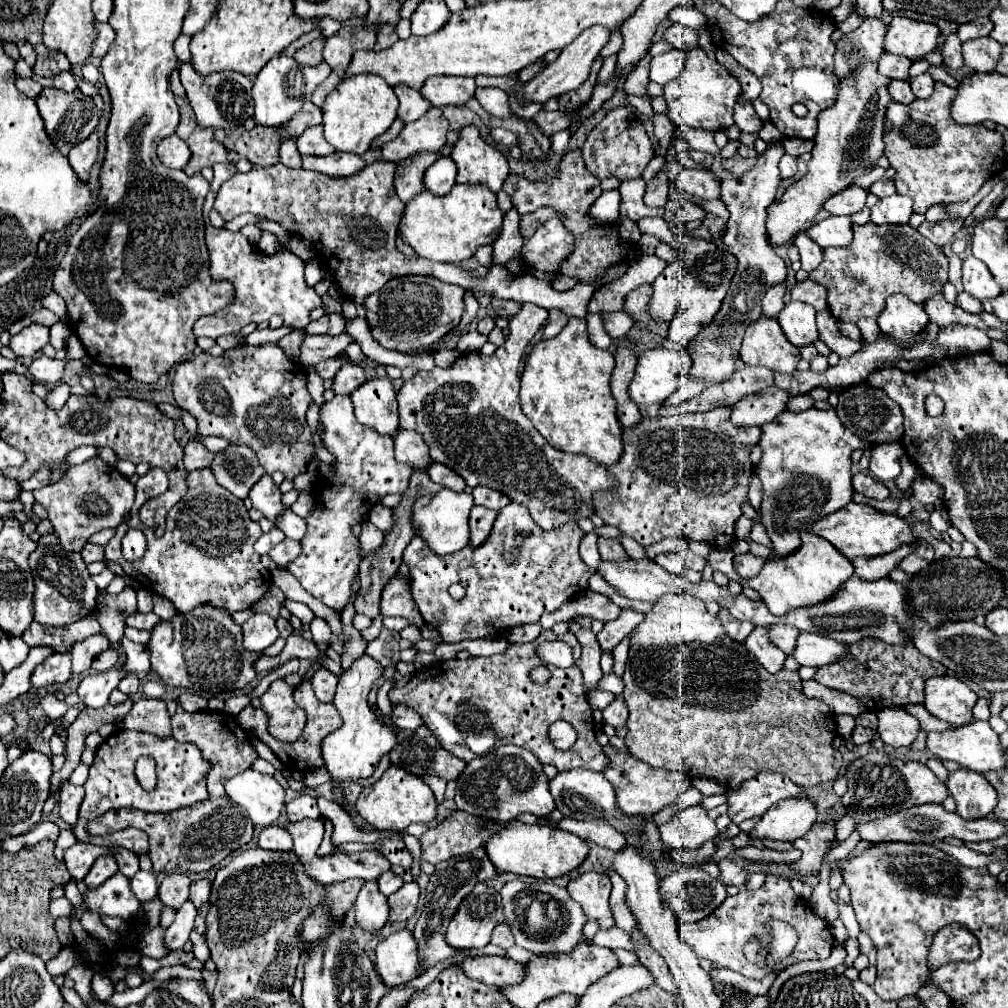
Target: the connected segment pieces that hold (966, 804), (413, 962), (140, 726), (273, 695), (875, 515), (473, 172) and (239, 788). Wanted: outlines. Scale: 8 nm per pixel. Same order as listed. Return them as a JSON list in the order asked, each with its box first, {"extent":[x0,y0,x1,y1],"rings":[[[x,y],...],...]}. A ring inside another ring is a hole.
[{"extent":[946,770,998,820],"rings":[[[970,770],[950,772],[946,786],[950,796],[956,800],[956,812],[966,820],[988,816],[998,802],[996,790],[990,786],[990,782],[982,774]]]},{"extent":[374,930,424,988],"rings":[[[410,930],[394,932],[384,942],[380,942],[374,964],[388,988],[410,982],[424,970],[418,956],[418,942]]]},{"extent":[120,698,172,738],"rings":[[[142,698],[142,700],[134,702],[130,712],[124,716],[120,728],[146,732],[146,734],[154,734],[160,738],[172,736],[166,702],[164,700],[150,700],[150,698]]]},{"extent":[262,680,306,742],"rings":[[[276,680],[262,694],[262,710],[268,714],[270,734],[284,742],[296,742],[306,724],[306,714],[292,698],[294,688],[284,680]]]},{"extent":[810,502,916,560],"rings":[[[850,502],[848,506],[844,506],[836,514],[828,514],[828,516],[820,518],[818,522],[814,522],[810,526],[810,532],[828,540],[848,560],[854,560],[858,556],[868,556],[868,558],[882,556],[882,554],[888,554],[904,544],[916,544],[912,530],[908,528],[908,524],[900,516],[886,514],[886,512],[880,512],[868,504],[856,504],[856,502]]]},{"extent":[450,126,508,192],"rings":[[[476,126],[460,130],[450,158],[456,162],[458,183],[486,184],[492,192],[500,192],[508,178],[508,160],[498,148],[480,138]]]},{"extent":[226,770,286,828],"rings":[[[246,770],[234,776],[226,784],[228,796],[248,810],[254,826],[266,828],[276,824],[284,810],[286,792],[274,776],[266,776],[256,770]]]}]

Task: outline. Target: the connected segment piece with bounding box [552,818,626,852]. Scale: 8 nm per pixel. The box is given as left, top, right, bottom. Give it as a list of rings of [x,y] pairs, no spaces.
[[[564,818],[552,826],[558,826],[560,830],[572,832],[576,836],[580,836],[582,840],[592,840],[598,846],[610,848],[610,850],[620,850],[624,846],[624,834],[620,834],[620,830],[608,826],[608,822],[604,820],[592,820],[592,822],[580,822],[580,820],[570,820]]]

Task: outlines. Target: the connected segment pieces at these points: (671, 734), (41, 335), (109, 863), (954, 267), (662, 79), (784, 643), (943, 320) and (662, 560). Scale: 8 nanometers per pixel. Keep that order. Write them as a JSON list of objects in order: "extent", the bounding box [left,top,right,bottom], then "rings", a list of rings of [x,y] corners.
[{"extent":[622,594,842,790],"rings":[[[666,594],[654,604],[652,612],[648,612],[644,622],[640,626],[636,626],[636,630],[632,632],[628,662],[626,662],[626,670],[624,670],[622,678],[624,678],[622,696],[630,708],[630,718],[626,722],[628,734],[626,734],[624,742],[634,758],[640,758],[642,762],[646,762],[650,766],[664,768],[664,770],[678,770],[682,774],[688,774],[690,778],[712,778],[730,790],[740,788],[740,784],[744,780],[754,778],[762,770],[780,772],[798,786],[814,786],[818,782],[834,780],[842,768],[842,754],[832,748],[832,740],[836,736],[836,718],[834,718],[832,710],[824,702],[804,696],[802,680],[800,680],[798,672],[780,670],[776,674],[768,674],[764,670],[764,666],[760,666],[760,662],[756,662],[756,658],[746,650],[744,644],[740,644],[740,642],[728,638],[728,634],[724,634],[724,628],[720,626],[718,616],[710,614],[706,610],[706,604],[692,594]]]},{"extent":[10,324,48,358],"rings":[[[32,324],[20,334],[12,336],[10,348],[20,358],[34,358],[48,344],[48,328],[42,324]]]},{"extent":[84,854,118,888],"rings":[[[104,854],[104,858],[98,858],[98,862],[92,864],[90,872],[86,874],[84,882],[88,888],[96,888],[102,882],[106,882],[110,876],[114,876],[118,872],[118,864],[116,858],[112,854]]]},{"extent":[948,255,964,293],"rings":[[[957,255],[949,258],[948,278],[955,285],[958,293],[964,291],[962,285],[962,260]]]},{"extent":[650,48,686,84],"rings":[[[672,48],[666,54],[654,56],[650,62],[650,80],[656,84],[668,84],[672,80],[676,80],[684,68],[686,62],[686,54]]]},{"extent":[770,624,800,654],"rings":[[[774,624],[774,626],[770,626],[770,638],[772,638],[772,642],[780,650],[784,650],[786,654],[792,654],[792,650],[796,646],[798,634],[800,634],[800,630],[796,626],[792,626],[792,624]]]},{"extent":[924,294,988,332],"rings":[[[936,294],[934,298],[930,298],[930,300],[924,304],[924,310],[926,310],[926,314],[928,314],[928,320],[934,322],[934,324],[938,324],[940,328],[950,326],[950,324],[968,324],[968,326],[976,326],[976,328],[980,328],[980,330],[984,330],[984,332],[988,330],[980,316],[972,316],[972,314],[968,314],[966,310],[948,304],[942,294]]]},{"extent":[654,552,684,574],"rings":[[[668,552],[668,554],[658,554],[654,558],[662,568],[666,568],[672,574],[682,574],[684,572],[684,554]]]}]

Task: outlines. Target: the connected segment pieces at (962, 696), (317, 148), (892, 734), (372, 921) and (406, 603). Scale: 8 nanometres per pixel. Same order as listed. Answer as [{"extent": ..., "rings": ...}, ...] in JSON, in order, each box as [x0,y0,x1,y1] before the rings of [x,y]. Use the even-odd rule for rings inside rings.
[{"extent":[924,676,978,726],"rings":[[[936,676],[926,682],[924,708],[932,716],[952,726],[964,726],[972,722],[972,708],[976,700],[978,696],[958,678]]]},{"extent":[296,126,334,156],"rings":[[[314,126],[308,128],[298,140],[296,140],[298,152],[302,156],[328,156],[334,152],[334,148],[326,142],[324,134],[322,134],[322,126]]]},{"extent":[878,708,920,748],"rings":[[[886,708],[878,712],[878,734],[884,744],[900,748],[910,746],[920,732],[918,720],[904,708]]]},{"extent":[354,880,388,932],"rings":[[[376,880],[364,882],[354,906],[356,906],[356,922],[364,930],[376,932],[376,930],[382,930],[386,926],[388,902],[386,902],[386,896],[380,894]]]},{"extent":[380,576,424,626],"rings":[[[394,576],[392,582],[386,584],[382,592],[382,602],[380,602],[380,614],[382,616],[404,616],[408,618],[414,626],[424,624],[422,616],[418,612],[418,606],[410,594],[408,580]]]}]

